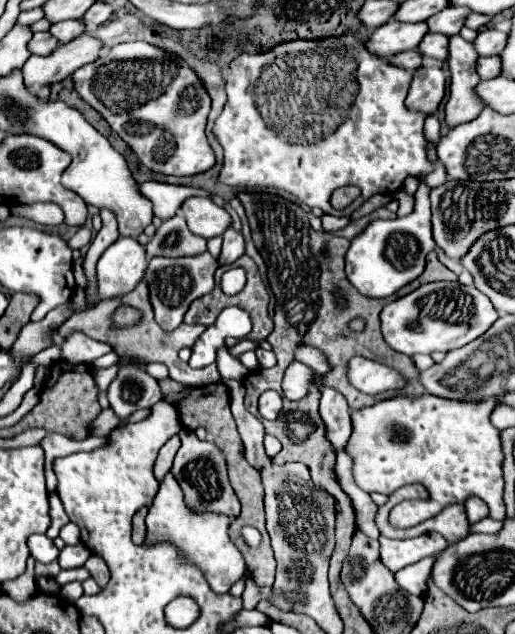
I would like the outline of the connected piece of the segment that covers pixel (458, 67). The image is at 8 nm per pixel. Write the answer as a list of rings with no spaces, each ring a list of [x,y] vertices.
[[[460,35],[450,37],[450,99],[446,103],[446,123],[450,127],[466,123],[484,109],[484,101],[476,95],[480,77],[476,73],[478,53],[474,45]]]

